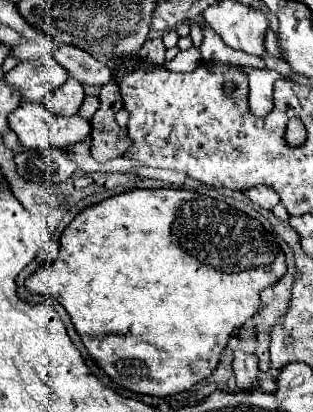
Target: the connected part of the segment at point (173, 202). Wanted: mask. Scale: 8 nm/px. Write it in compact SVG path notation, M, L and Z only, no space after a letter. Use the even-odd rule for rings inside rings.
M134 188L116 196L110 196L98 204L92 204L88 208L84 208L62 232L60 236L60 254L54 262L50 262L48 266L38 268L32 276L26 278L26 290L30 294L46 294L56 298L64 310L68 312L82 344L86 346L90 358L96 362L96 366L116 384L120 384L122 388L136 392L136 394L150 394L150 396L170 396L182 390L190 390L196 382L208 378L214 370L214 366L220 360L222 350L226 348L232 330L242 326L248 318L254 316L254 312L260 306L260 292L268 286L272 286L276 280L280 280L286 272L286 260L284 260L284 252L278 248L274 236L270 232L264 230L264 226L230 208L224 202L218 202L210 196L198 194L198 192L190 192L184 188L160 188L160 190L148 190L148 188Z

